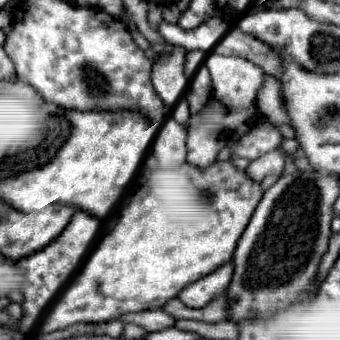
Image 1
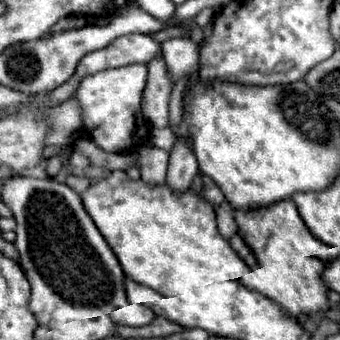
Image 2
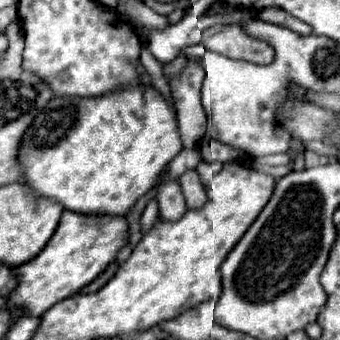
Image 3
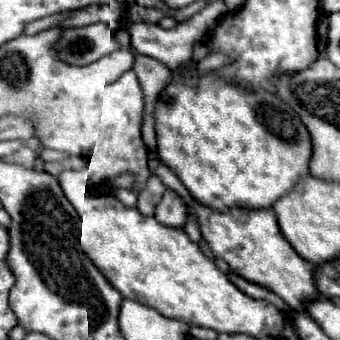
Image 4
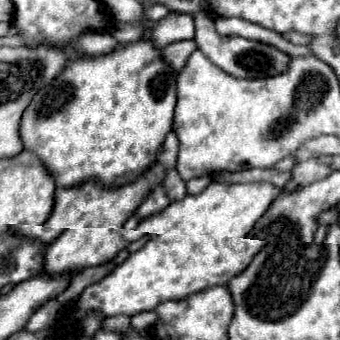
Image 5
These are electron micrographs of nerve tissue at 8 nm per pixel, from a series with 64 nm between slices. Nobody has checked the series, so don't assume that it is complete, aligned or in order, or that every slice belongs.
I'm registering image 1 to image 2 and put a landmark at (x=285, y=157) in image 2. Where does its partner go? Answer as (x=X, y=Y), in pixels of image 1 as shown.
(x=66, y=177)

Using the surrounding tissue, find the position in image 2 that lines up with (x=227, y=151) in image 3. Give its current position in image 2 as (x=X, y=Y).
(x=122, y=160)

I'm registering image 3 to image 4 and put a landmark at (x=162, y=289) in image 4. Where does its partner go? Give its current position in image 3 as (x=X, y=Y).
(x=178, y=287)

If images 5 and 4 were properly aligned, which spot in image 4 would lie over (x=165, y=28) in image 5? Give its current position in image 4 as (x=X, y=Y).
(x=161, y=44)

